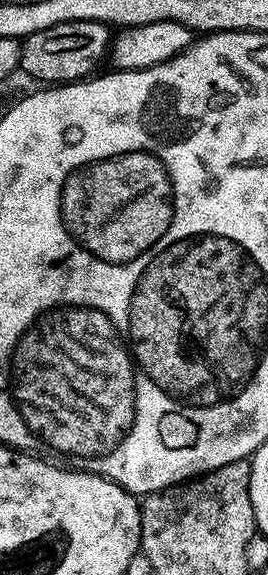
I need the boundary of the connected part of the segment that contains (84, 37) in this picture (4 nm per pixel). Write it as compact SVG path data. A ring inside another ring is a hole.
M79 20L71 24L55 24L55 28L43 28L21 42L20 73L38 78L41 84L68 84L88 79L93 70L106 57L111 45L110 27L91 20Z

